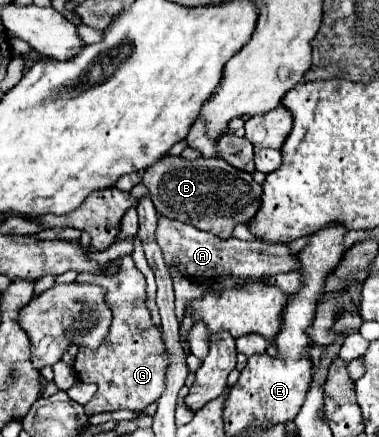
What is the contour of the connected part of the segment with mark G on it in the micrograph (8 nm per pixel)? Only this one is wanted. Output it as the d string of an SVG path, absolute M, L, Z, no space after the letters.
M132 256L120 258L122 266L118 274L78 274L78 282L98 284L106 288L106 304L112 310L112 324L104 344L92 352L90 348L80 348L74 360L74 370L78 380L94 382L98 386L94 398L84 406L88 416L100 412L112 412L118 408L142 410L152 404L164 392L164 380L170 366L168 352L162 344L160 330L150 320L150 310L146 306L146 280L144 274L134 266Z

